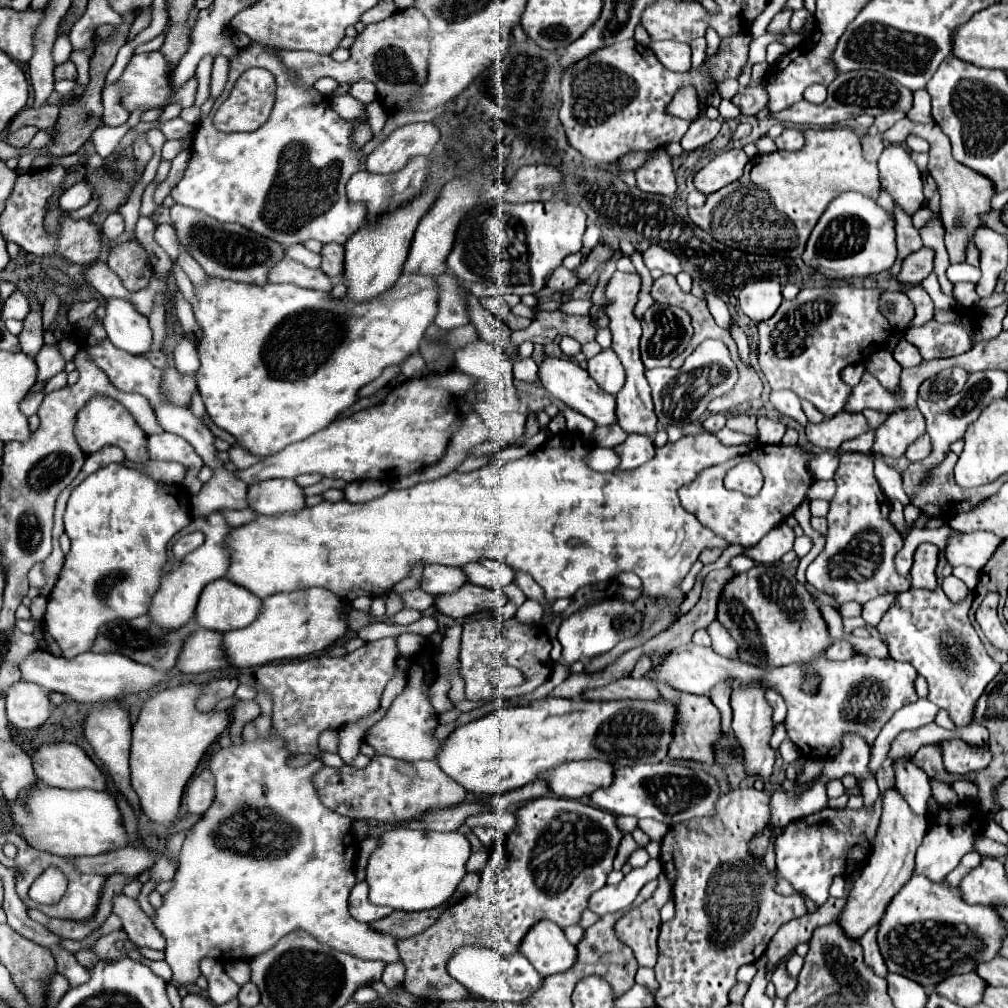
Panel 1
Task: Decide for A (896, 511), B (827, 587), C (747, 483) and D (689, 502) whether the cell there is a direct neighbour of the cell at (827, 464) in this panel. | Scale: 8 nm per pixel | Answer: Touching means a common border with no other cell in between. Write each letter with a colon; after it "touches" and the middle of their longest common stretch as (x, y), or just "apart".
A: apart
B: touches (836, 467)
C: apart
D: touches (808, 467)

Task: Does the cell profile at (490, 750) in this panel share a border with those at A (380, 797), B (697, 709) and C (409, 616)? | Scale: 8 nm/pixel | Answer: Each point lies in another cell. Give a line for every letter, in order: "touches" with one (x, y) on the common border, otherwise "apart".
A: touches (450, 776)
B: touches (675, 724)
C: apart

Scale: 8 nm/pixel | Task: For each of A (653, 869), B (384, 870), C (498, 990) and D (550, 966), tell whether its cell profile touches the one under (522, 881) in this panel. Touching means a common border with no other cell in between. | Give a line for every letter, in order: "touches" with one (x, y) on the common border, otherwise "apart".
A: touches (592, 893)
B: touches (466, 862)
C: touches (475, 945)
D: touches (552, 922)

